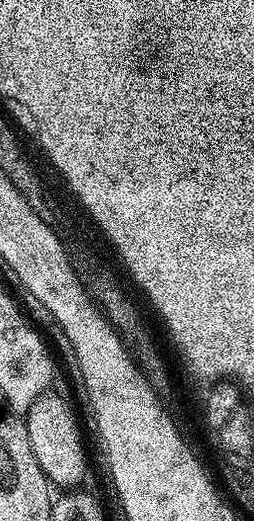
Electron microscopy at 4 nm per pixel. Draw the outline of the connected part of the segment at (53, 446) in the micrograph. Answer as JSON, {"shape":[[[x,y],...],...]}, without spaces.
{"shape":[[[47,394],[24,414],[28,442],[32,442],[32,454],[40,462],[46,479],[51,485],[62,487],[62,490],[74,490],[86,476],[86,448],[82,445],[82,432],[78,429],[78,416],[74,408],[62,396]]]}

